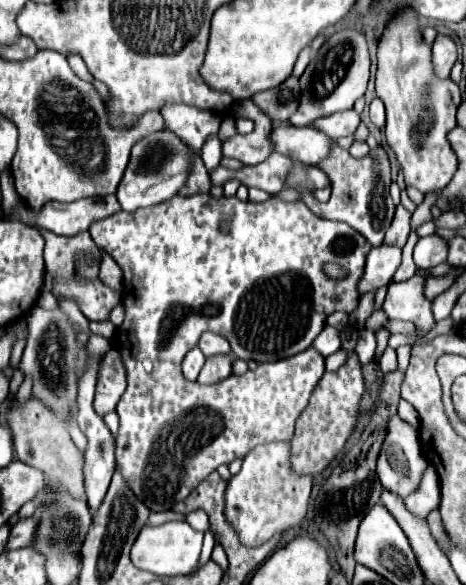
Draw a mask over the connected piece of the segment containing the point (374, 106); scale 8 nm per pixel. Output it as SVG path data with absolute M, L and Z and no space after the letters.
M375 98L369 106L369 114L371 114L371 122L377 126L377 128L383 128L385 126L385 106L379 98Z

